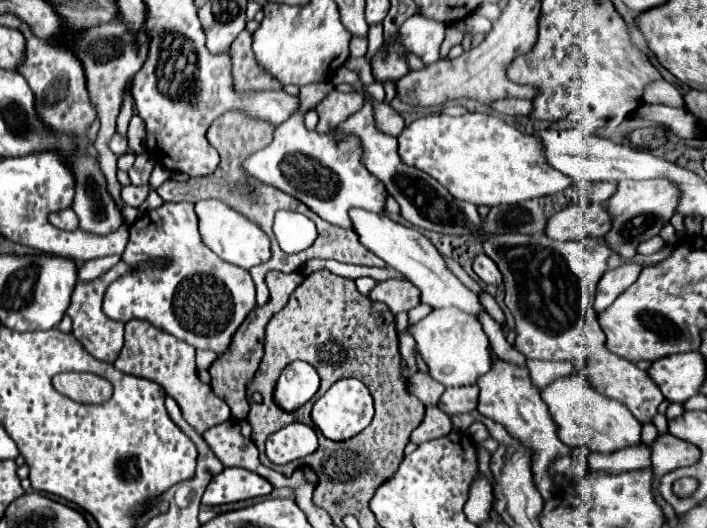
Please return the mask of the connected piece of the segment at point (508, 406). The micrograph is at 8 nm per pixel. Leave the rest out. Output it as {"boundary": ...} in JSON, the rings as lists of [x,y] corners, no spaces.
{"boundary":[[[497,361],[493,363],[491,371],[477,381],[477,385],[481,389],[477,411],[483,417],[501,423],[509,431],[509,435],[513,435],[517,441],[521,441],[521,445],[525,445],[525,449],[531,453],[531,471],[535,487],[541,497],[549,501],[557,495],[557,489],[553,489],[553,485],[547,485],[547,467],[551,461],[557,459],[557,443],[561,443],[561,439],[557,439],[557,425],[553,423],[539,391],[533,387],[527,367],[515,367],[511,363]]]}

